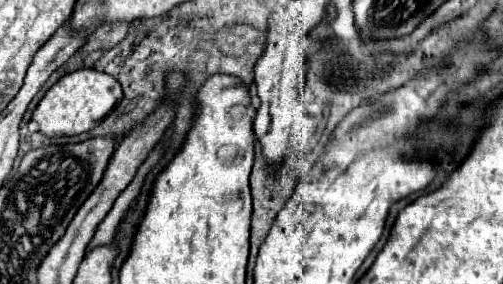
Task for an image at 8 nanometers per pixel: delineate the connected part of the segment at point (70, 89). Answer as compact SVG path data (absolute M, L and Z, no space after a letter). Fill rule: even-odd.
M78 69L64 75L46 91L32 113L32 121L36 121L40 131L48 137L80 135L94 129L114 109L118 99L122 99L122 87L118 87L114 77L100 73L98 69Z

